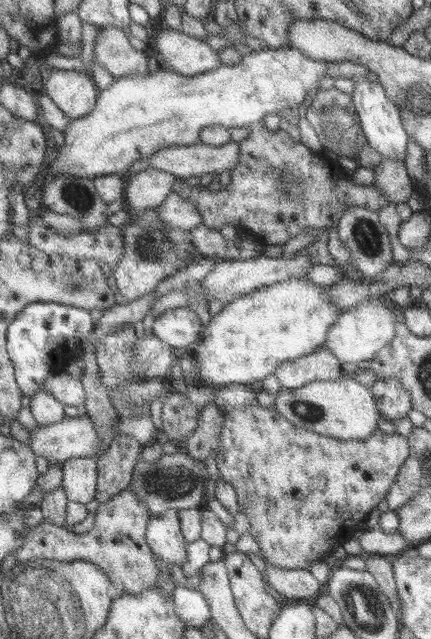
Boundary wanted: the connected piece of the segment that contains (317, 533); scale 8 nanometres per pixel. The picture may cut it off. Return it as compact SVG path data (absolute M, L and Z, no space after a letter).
M252 399L248 405L244 407L236 407L228 413L225 413L224 425L222 425L219 433L220 447L215 455L216 467L220 470L221 478L234 487L238 496L240 505L240 513L245 514L250 521L250 536L258 543L264 560L271 566L279 567L287 570L309 570L312 561L321 560L330 555L334 547L343 545L348 542L356 530L361 530L362 522L368 516L368 512L372 512L378 504L384 500L386 494L390 493L391 487L398 480L400 470L411 457L410 440L397 434L385 434L384 432L376 433L370 439L360 441L344 441L343 439L329 438L328 435L320 435L315 432L305 430L304 427L297 427L294 423L288 421L284 415L280 415L280 411L276 407L264 408L258 403L258 399Z

